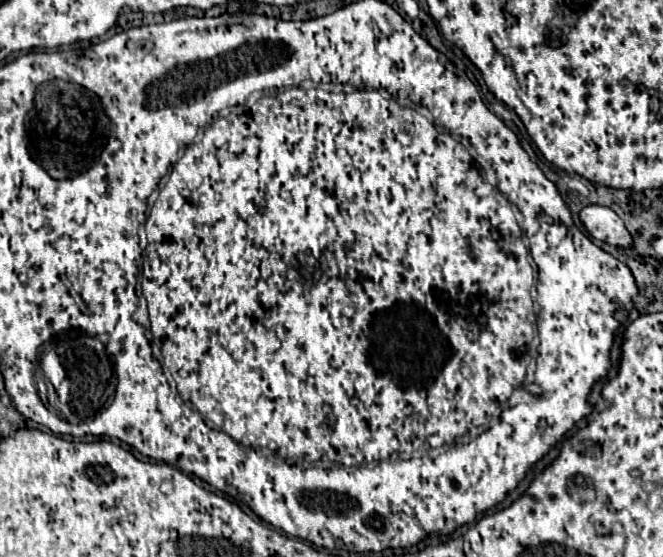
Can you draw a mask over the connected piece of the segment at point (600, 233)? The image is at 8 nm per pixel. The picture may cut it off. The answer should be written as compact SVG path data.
M587 205L579 213L581 223L589 231L589 235L597 241L617 245L617 247L629 247L633 243L631 233L625 229L619 215L603 205Z

